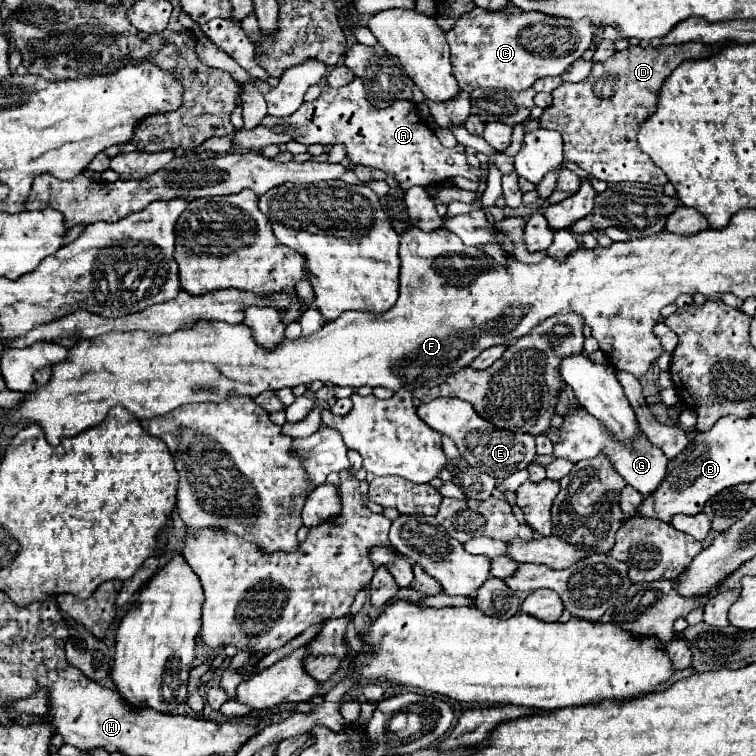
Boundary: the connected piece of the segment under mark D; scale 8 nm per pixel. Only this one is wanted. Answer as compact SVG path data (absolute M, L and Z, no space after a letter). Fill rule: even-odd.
M729 41L715 45L681 43L639 47L631 45L625 51L617 51L607 61L595 63L591 75L581 83L563 83L553 91L553 103L543 111L541 127L555 129L565 141L565 159L575 161L583 169L589 169L591 177L605 183L637 181L663 187L667 183L665 173L637 147L637 129L641 121L647 121L657 111L657 99L665 79L683 61L697 61L711 57L723 49Z

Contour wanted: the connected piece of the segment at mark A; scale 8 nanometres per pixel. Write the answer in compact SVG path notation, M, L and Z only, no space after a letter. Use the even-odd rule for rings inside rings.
M353 79L349 85L339 89L325 85L319 99L313 103L303 103L297 113L289 117L267 115L253 131L241 129L235 133L235 145L245 149L263 149L271 143L279 145L289 141L297 141L303 145L341 143L351 165L381 169L387 175L393 175L403 191L413 185L441 185L443 181L449 181L457 175L479 181L467 169L467 153L463 145L457 145L453 149L443 147L437 135L423 123L417 107L411 101L395 101L387 109L373 109L371 103L365 99L365 87L361 85L361 79Z

